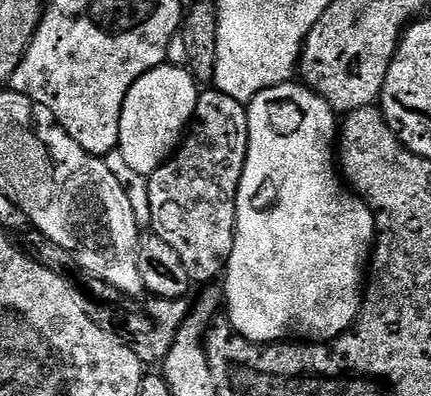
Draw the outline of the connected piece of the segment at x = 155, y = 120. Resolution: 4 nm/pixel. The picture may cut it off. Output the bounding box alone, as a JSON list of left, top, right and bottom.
[117,62,200,177]

